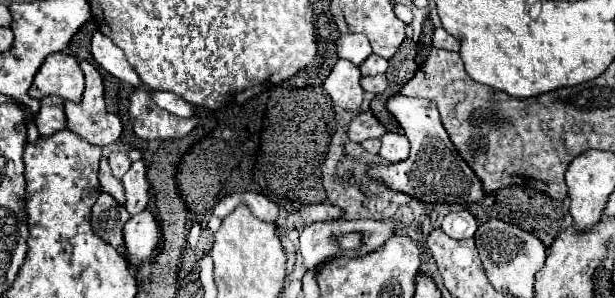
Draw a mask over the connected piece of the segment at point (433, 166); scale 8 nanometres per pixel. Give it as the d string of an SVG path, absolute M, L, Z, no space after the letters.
M395 95L389 99L387 109L395 115L399 125L405 129L405 135L411 141L411 155L401 163L367 167L369 179L389 187L391 191L405 193L413 199L419 199L419 201L431 203L431 205L439 205L439 203L467 205L467 203L479 203L487 197L477 173L473 173L473 169L467 165L467 161L463 157L459 157L457 149L453 147L433 101Z

